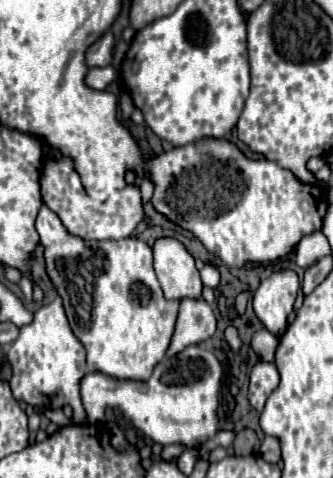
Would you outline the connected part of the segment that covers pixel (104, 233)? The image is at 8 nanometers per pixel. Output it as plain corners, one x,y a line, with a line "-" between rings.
61,156
59,160
47,160
41,174
41,196
47,208
51,208
63,222
63,226
85,240
119,240
133,234
137,224
143,220
143,200
141,190
137,184
137,174
133,170
125,172
127,186
119,192
115,192
107,202
93,204
93,200
87,196
85,186
81,184
81,178
75,170
75,160
71,156

